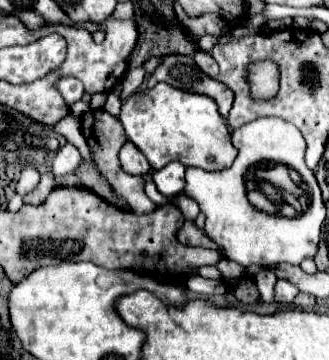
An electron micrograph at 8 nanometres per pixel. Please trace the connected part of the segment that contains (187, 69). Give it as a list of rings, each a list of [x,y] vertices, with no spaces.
[[[181,54],[163,56],[161,64],[149,76],[149,86],[155,86],[159,82],[167,82],[175,88],[193,90],[197,94],[205,94],[213,98],[223,118],[227,118],[233,106],[233,92],[219,80],[213,80],[205,72],[201,72],[193,62],[193,56],[181,56]]]

